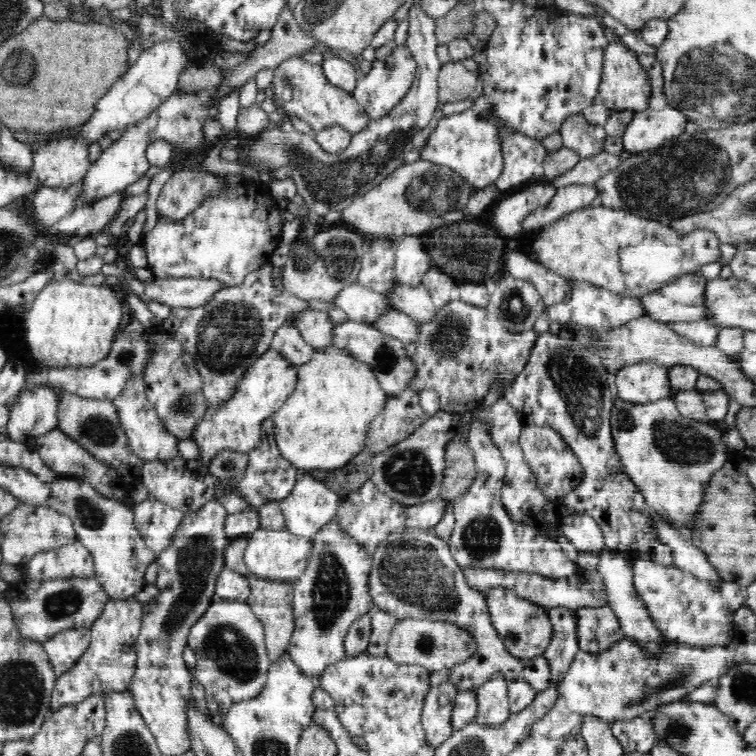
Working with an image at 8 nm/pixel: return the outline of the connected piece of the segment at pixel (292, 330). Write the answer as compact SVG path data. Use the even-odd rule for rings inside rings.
M282 324L271 343L271 349L280 352L285 360L296 368L310 362L316 350L303 338L302 333L291 324Z

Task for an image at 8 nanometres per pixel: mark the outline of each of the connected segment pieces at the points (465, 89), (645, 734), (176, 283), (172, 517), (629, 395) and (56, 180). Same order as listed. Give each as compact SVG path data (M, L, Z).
M449 61L441 66L437 83L438 98L442 105L447 102L466 100L476 88L478 79L460 61Z
M642 716L630 720L616 720L611 723L612 734L620 741L625 754L648 753L657 744L651 717Z
M153 277L148 281L135 278L130 282L131 290L147 303L157 300L173 308L191 309L204 306L215 291L226 286L216 280L203 278L168 278Z
M149 496L132 506L135 527L143 536L146 546L157 554L166 550L182 522L183 512Z
M653 361L626 366L616 373L619 398L634 404L657 402L661 398L672 398L670 369Z
M63 138L44 144L33 153L34 172L43 186L68 188L89 172L90 142L78 138Z

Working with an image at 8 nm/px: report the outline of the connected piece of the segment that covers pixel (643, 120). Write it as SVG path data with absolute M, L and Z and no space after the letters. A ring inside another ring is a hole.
M666 106L662 110L650 107L641 113L633 113L630 124L628 124L624 134L621 136L622 141L624 141L624 150L639 154L665 146L666 142L673 141L674 138L680 137L685 132L687 122L689 122L687 116L672 106Z

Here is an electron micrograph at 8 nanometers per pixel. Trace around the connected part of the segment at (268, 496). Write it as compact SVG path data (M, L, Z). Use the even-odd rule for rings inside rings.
M268 420L264 424L263 448L246 453L220 452L216 460L212 460L207 468L217 482L215 483L214 498L222 498L225 492L236 492L245 500L246 504L254 507L267 502L280 502L294 489L300 473L293 464L286 460L277 449L273 422ZM232 463L232 467L226 464Z

